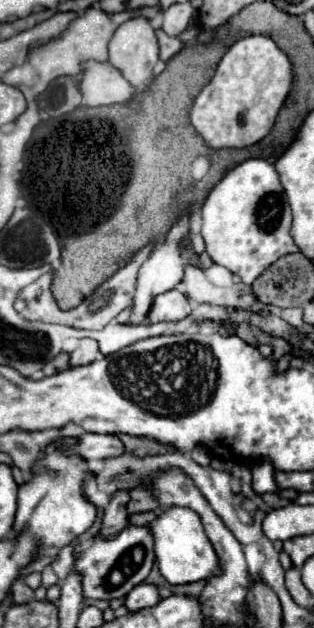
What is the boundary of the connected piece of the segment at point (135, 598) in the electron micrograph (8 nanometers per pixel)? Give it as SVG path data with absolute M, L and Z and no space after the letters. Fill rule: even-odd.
M142 582L138 586L134 586L130 590L130 594L126 596L126 608L130 612L136 612L136 610L142 610L142 608L148 608L148 606L154 606L156 602L160 602L160 596L158 596L158 588L154 584L148 584L148 582Z

